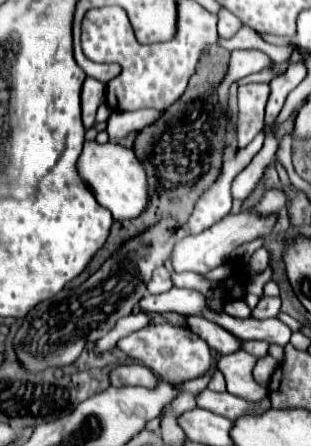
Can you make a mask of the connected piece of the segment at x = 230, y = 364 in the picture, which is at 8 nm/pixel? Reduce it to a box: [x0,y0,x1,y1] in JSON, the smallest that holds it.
[217,350,267,398]

